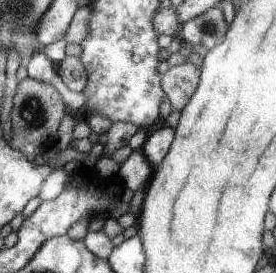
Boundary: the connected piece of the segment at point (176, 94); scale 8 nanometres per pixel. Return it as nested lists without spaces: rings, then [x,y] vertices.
[[[185,62],[181,65],[172,66],[161,77],[161,87],[165,91],[165,97],[169,99],[172,109],[181,111],[195,90],[200,79],[200,67]]]

